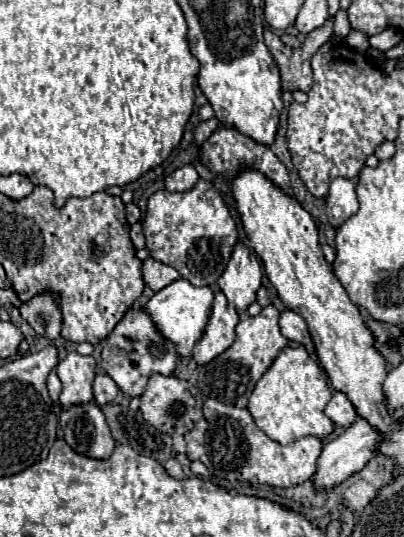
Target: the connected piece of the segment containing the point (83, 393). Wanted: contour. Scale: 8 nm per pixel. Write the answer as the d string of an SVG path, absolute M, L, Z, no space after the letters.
M78 352L68 354L60 360L56 374L62 382L60 404L64 410L92 402L92 378L94 378L96 362L92 356L80 356Z

